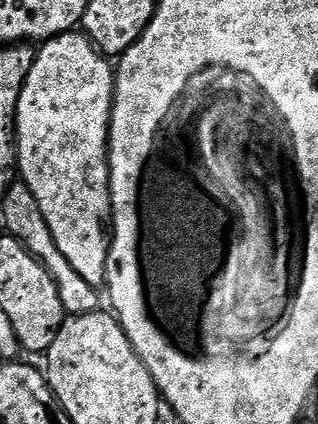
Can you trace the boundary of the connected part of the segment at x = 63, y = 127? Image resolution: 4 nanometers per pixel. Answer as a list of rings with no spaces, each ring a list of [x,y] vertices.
[[[70,31],[62,33],[61,36],[53,38],[51,41],[44,42],[36,50],[33,58],[33,66],[25,80],[23,91],[19,95],[19,107],[17,108],[17,168],[19,170],[20,180],[31,191],[31,195],[35,195],[39,203],[39,211],[43,211],[43,219],[47,219],[47,227],[51,227],[51,235],[55,239],[55,243],[59,247],[59,251],[63,251],[63,259],[67,259],[71,263],[71,267],[75,267],[75,271],[79,271],[79,275],[83,275],[83,279],[87,279],[87,283],[91,283],[94,287],[105,285],[105,264],[111,250],[109,244],[109,233],[111,234],[111,222],[113,220],[112,197],[109,194],[109,124],[112,121],[113,109],[113,87],[115,84],[115,69],[111,64],[110,58],[106,57],[84,32]]]

